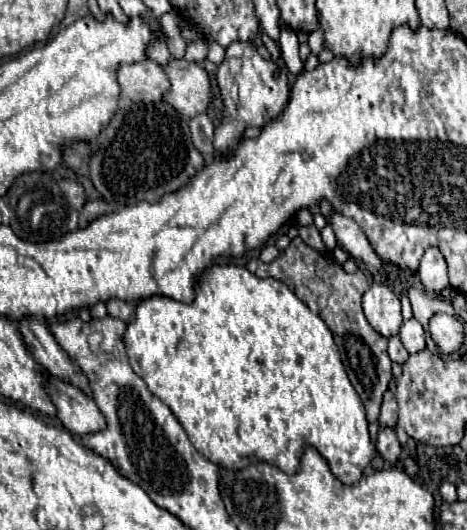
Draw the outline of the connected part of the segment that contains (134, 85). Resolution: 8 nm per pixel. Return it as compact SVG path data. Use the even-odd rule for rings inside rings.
M143 60L117 68L121 94L133 102L161 102L169 80L157 62Z

